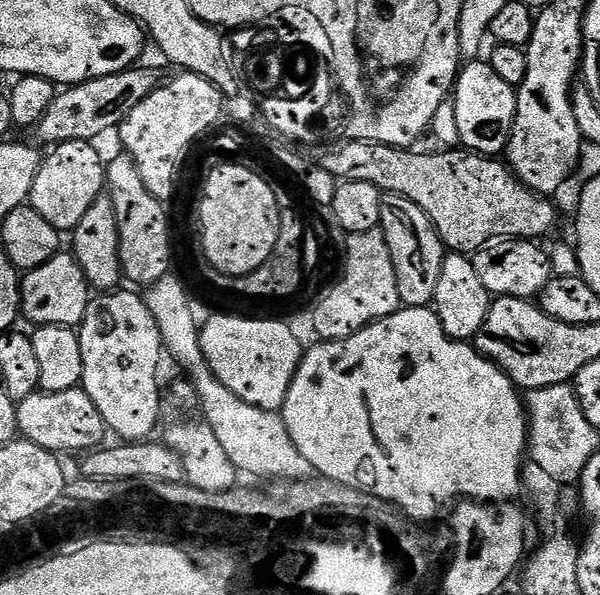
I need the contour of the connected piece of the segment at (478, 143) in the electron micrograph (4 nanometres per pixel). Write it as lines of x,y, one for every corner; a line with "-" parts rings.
479,61
468,62
471,64
468,67
466,64
460,70
459,78
455,80
453,102
455,104
455,120
459,130
459,141
468,152
488,157
499,157
506,152
507,143
511,139
511,127
515,123
515,110
517,109
517,101
515,100
517,91
514,86
507,84
497,75
490,62
475,62

